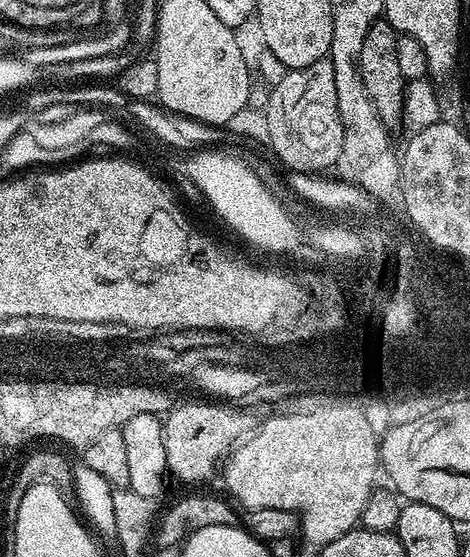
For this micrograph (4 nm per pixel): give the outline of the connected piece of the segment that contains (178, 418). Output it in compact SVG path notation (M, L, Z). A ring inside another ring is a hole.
M192 401L189 405L180 403L162 422L168 469L171 476L180 481L204 481L215 473L217 476L218 466L229 450L253 428L246 414L236 409L223 409L220 405L207 405L204 401Z

